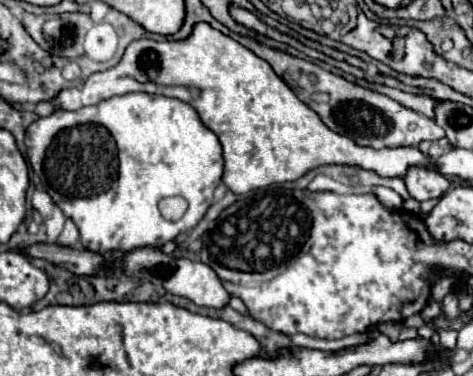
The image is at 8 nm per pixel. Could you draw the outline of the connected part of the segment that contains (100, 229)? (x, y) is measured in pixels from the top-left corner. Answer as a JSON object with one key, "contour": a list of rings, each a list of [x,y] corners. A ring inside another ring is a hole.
{"contour":[[[127,93],[77,111],[55,111],[29,125],[25,145],[31,169],[41,179],[43,189],[77,225],[83,247],[97,253],[163,247],[179,233],[191,231],[213,203],[213,189],[223,173],[219,139],[201,123],[197,111],[179,99],[149,93]],[[165,197],[183,197],[187,201],[187,221],[173,223],[161,215],[157,203]]]}

